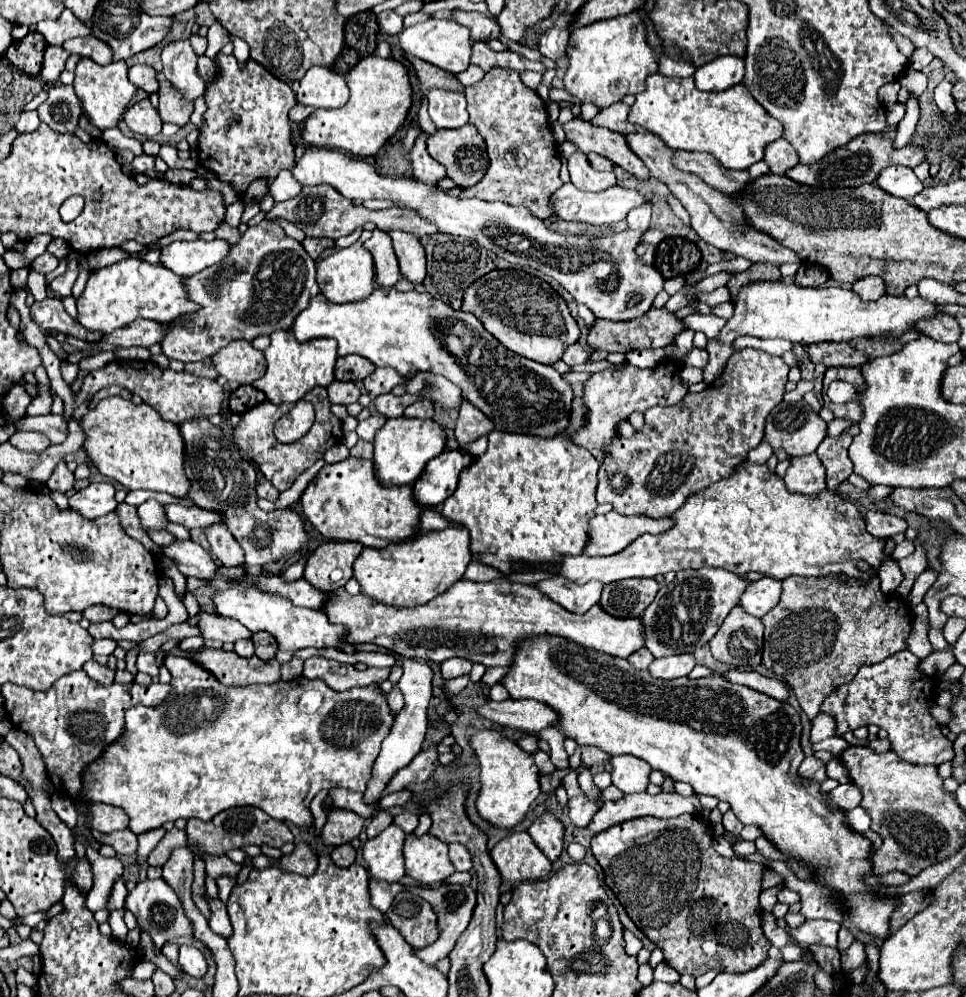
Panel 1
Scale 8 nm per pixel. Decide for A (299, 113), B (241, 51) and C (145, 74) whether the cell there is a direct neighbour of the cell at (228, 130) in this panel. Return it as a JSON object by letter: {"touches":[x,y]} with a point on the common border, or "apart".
{"A":{"touches":[288,112]},"B":{"touches":[238,62]},"C":"apart"}

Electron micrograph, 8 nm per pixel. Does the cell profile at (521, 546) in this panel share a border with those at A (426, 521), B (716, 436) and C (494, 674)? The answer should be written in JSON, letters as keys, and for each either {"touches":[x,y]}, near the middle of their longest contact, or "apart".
{"A":{"touches":[446,518]},"B":{"touches":[597,484]},"C":"apart"}

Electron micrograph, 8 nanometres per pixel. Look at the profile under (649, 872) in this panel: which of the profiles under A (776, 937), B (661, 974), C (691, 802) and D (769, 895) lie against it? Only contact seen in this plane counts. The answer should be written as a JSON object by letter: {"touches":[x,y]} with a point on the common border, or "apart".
{"A":{"touches":[762,930]},"B":{"touches":[671,967]},"C":{"touches":[622,822]},"D":{"touches":[759,902]}}

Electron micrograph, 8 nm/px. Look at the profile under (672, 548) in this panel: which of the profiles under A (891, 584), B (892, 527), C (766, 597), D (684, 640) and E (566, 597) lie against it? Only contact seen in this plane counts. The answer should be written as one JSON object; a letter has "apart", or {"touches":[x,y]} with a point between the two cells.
{"A":{"touches":[881,564]},"B":{"touches":[868,531]},"C":{"touches":[773,577]},"D":{"touches":[711,566]},"E":{"touches":[580,583]}}

